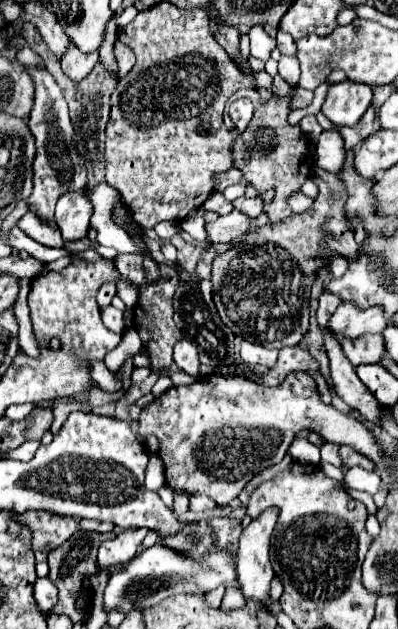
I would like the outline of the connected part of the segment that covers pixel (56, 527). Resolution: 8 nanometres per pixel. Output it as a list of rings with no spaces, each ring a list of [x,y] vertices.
[[[29,510],[19,516],[33,530],[33,550],[51,552],[77,532],[77,522],[69,516],[51,516],[49,512]]]

